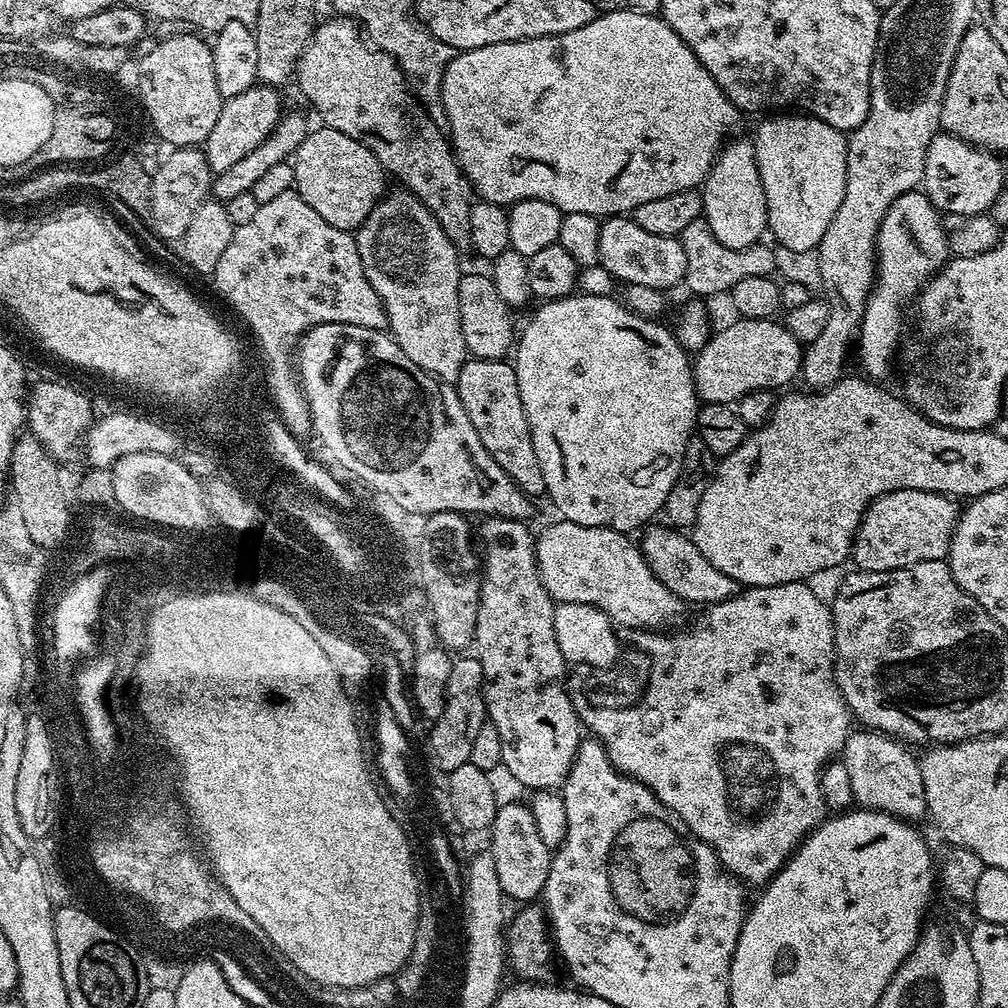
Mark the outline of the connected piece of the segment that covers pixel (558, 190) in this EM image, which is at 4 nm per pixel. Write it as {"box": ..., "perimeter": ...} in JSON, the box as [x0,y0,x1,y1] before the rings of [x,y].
{"box":[439,12,742,218],"perimeter":[[[605,12],[598,14],[594,18],[594,22],[586,22],[586,26],[578,26],[578,30],[570,30],[566,34],[554,34],[553,36],[543,36],[542,38],[526,38],[525,40],[515,40],[514,42],[498,42],[494,46],[482,46],[469,52],[457,51],[453,55],[452,61],[446,66],[444,77],[440,83],[439,107],[441,109],[444,108],[444,116],[448,119],[449,129],[447,128],[447,131],[450,133],[450,143],[453,152],[456,154],[456,161],[460,163],[461,173],[464,179],[468,181],[471,191],[479,199],[489,200],[492,204],[503,204],[505,206],[517,204],[520,200],[541,200],[542,202],[550,202],[554,207],[559,208],[561,213],[590,214],[591,216],[601,218],[631,214],[638,206],[642,206],[642,202],[650,202],[654,198],[666,198],[666,194],[678,194],[678,190],[699,189],[708,176],[710,166],[716,161],[716,157],[719,156],[726,137],[732,134],[727,134],[727,132],[734,131],[739,126],[740,119],[742,119],[740,109],[729,102],[724,91],[718,86],[718,82],[714,82],[714,78],[704,69],[702,62],[698,62],[694,50],[690,50],[690,46],[686,46],[686,42],[682,42],[682,38],[678,38],[678,34],[674,34],[674,30],[670,30],[670,26],[663,18],[659,15],[651,16],[650,14],[634,14],[633,12]]]}

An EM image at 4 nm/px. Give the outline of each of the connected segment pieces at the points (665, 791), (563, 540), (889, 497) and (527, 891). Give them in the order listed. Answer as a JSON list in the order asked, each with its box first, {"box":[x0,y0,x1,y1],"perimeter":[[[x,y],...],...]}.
[{"box":[566,582,854,886],"perimeter":[[[797,582],[794,584],[783,584],[782,586],[766,586],[765,588],[749,588],[737,591],[736,595],[731,596],[729,600],[723,600],[717,604],[709,604],[703,609],[704,612],[696,621],[693,622],[692,628],[688,628],[685,632],[676,632],[673,636],[660,636],[664,634],[652,634],[648,640],[648,644],[652,647],[652,653],[649,656],[643,656],[640,652],[632,652],[629,656],[626,654],[619,657],[615,667],[609,668],[607,671],[595,670],[572,670],[567,673],[566,687],[568,689],[568,697],[572,699],[574,710],[578,714],[581,725],[585,729],[588,728],[593,737],[599,740],[600,745],[606,750],[606,754],[610,758],[610,762],[619,772],[623,772],[625,776],[632,776],[638,782],[645,784],[663,804],[666,805],[674,814],[678,814],[678,818],[682,818],[682,822],[686,822],[686,826],[697,836],[702,842],[706,842],[716,851],[716,857],[719,858],[721,865],[729,874],[736,877],[737,880],[745,885],[757,884],[763,886],[780,871],[782,865],[788,861],[788,857],[803,844],[805,838],[816,829],[821,820],[825,819],[826,809],[824,799],[822,798],[822,790],[820,789],[820,775],[824,773],[824,765],[835,761],[837,757],[844,751],[844,743],[854,728],[854,717],[848,710],[848,703],[842,698],[842,694],[838,690],[838,682],[836,681],[836,647],[834,646],[834,622],[832,621],[831,607],[823,600],[814,589],[808,588],[807,583]]]},{"box":[535,518,682,630],"perimeter":[[[563,518],[557,519],[557,524],[552,524],[549,528],[544,528],[535,537],[536,541],[536,565],[538,566],[538,574],[540,575],[540,581],[542,586],[546,586],[546,590],[552,595],[553,601],[559,603],[582,603],[589,604],[592,607],[596,607],[609,617],[612,623],[621,628],[652,628],[648,630],[660,630],[663,624],[668,624],[676,615],[679,614],[680,608],[682,609],[682,601],[680,601],[676,595],[670,590],[666,590],[666,586],[662,586],[662,582],[652,570],[650,566],[644,561],[644,555],[641,554],[637,541],[633,539],[631,535],[619,532],[618,530],[610,530],[609,528],[603,528],[602,526],[578,526],[574,522],[565,520]]]},{"box":[851,490,958,572],"perimeter":[[[898,490],[879,496],[864,512],[851,559],[861,572],[889,572],[918,562],[947,561],[958,519],[957,501],[926,490]]]},{"box":[490,803,553,902],"perimeter":[[[501,803],[496,810],[496,817],[490,829],[491,847],[490,851],[494,858],[494,870],[498,870],[498,882],[502,882],[502,890],[509,901],[524,900],[520,902],[532,902],[543,893],[546,886],[546,878],[550,874],[553,853],[542,842],[538,835],[538,826],[534,826],[534,814],[527,803],[504,804]]]}]

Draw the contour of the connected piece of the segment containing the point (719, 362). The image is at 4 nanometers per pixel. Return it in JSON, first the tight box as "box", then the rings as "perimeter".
{"box":[692,319,804,405],"perimeter":[[[779,319],[733,321],[721,332],[713,331],[704,347],[695,353],[692,379],[696,382],[696,395],[704,404],[735,405],[747,392],[777,390],[800,376],[804,348]]]}

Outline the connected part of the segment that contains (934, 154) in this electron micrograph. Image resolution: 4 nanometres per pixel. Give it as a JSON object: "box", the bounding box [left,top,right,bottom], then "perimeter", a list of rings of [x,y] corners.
{"box":[922,134,1006,218],"perimeter":[[[938,134],[926,150],[922,191],[937,212],[967,218],[987,213],[994,198],[1006,187],[1004,164],[999,155],[986,152],[959,140],[956,136]]]}

